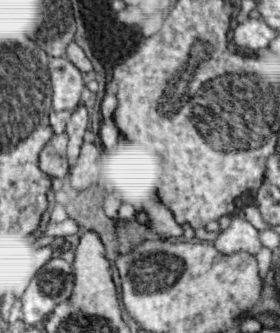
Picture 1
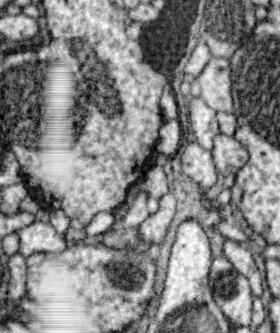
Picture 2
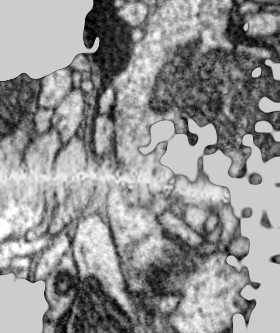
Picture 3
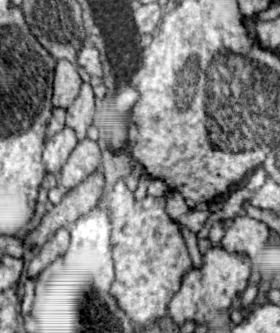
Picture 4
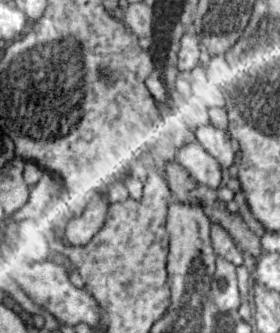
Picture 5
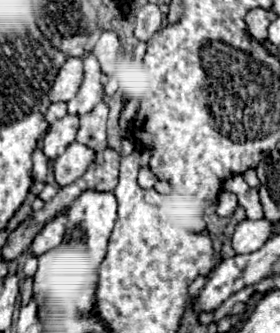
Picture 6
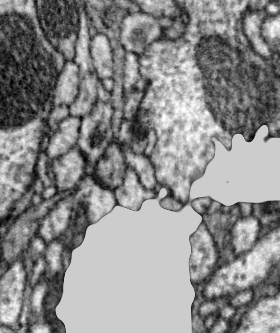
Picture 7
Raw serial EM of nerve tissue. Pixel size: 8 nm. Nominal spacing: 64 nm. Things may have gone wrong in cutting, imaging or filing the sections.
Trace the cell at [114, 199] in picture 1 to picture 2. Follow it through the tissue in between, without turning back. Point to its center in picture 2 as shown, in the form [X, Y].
[152, 229]

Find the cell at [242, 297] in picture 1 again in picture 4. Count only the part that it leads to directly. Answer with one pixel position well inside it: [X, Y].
[204, 294]

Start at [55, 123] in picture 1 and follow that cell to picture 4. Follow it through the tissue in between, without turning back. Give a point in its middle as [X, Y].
[59, 116]

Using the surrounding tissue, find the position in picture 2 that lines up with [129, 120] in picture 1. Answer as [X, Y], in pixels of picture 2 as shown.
[150, 124]

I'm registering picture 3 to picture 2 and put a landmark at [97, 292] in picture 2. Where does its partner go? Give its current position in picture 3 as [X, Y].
[194, 298]

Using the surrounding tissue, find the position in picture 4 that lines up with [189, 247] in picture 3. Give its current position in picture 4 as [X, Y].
[179, 238]

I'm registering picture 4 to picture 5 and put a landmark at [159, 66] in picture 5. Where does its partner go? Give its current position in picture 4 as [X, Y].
[128, 74]

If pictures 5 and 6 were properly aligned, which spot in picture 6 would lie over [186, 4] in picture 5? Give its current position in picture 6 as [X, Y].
[104, 4]

